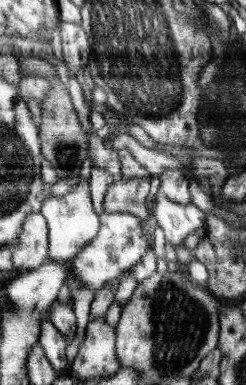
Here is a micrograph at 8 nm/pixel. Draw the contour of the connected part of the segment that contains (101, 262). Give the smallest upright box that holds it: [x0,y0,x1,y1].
[69,212,153,293]

